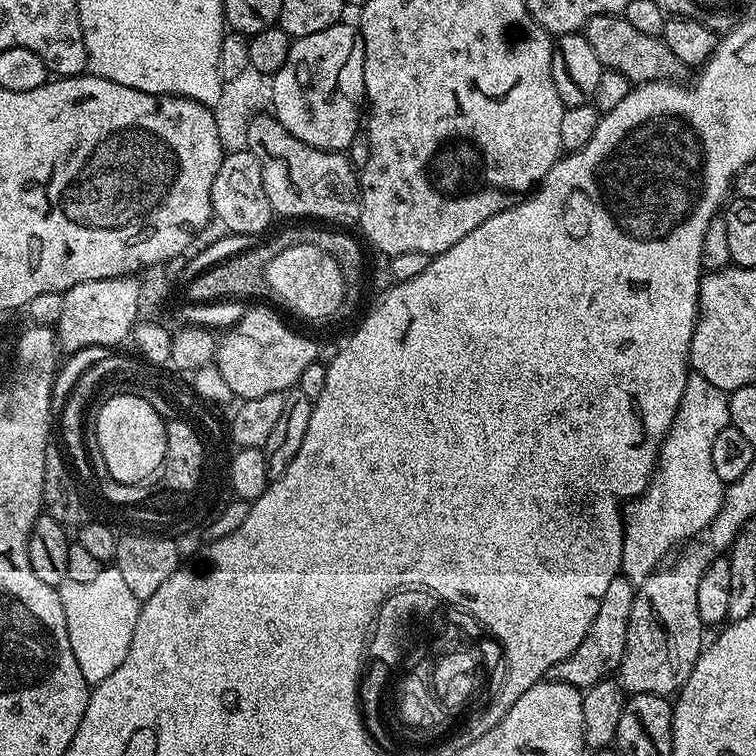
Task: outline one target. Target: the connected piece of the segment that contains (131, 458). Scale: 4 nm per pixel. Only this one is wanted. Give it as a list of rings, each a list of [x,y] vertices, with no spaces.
[[[120,390],[109,395],[104,405],[96,412],[96,443],[95,450],[102,452],[102,459],[106,462],[109,477],[120,484],[143,485],[151,481],[152,475],[159,473],[164,466],[166,458],[166,423],[165,417],[160,417],[160,412],[147,400],[147,395],[135,396],[130,390]]]

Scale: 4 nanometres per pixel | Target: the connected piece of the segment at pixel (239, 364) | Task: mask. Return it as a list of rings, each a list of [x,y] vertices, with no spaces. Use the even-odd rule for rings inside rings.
[[[249,307],[244,317],[219,337],[215,358],[233,397],[249,400],[271,392],[287,393],[291,384],[299,385],[302,370],[317,363],[318,344],[316,348],[314,341],[287,328],[270,309]]]

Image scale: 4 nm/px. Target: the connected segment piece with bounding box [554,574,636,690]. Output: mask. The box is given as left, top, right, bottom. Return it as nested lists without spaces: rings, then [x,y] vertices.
[[[620,574],[613,576],[610,586],[606,586],[606,594],[602,594],[598,614],[586,638],[582,638],[582,642],[572,651],[572,655],[556,665],[554,676],[559,683],[583,690],[592,688],[600,680],[617,671],[626,646],[627,622],[630,618],[631,604],[635,598],[632,581],[624,579]]]

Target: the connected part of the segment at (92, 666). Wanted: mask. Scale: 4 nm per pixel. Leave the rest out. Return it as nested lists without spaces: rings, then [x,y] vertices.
[[[115,566],[101,567],[98,578],[90,582],[67,579],[58,591],[66,614],[70,650],[74,650],[74,658],[78,658],[78,670],[82,670],[82,678],[86,678],[89,686],[101,684],[122,666],[122,658],[126,658],[130,650],[130,638],[134,638],[134,626],[138,626],[142,602],[134,598]]]

